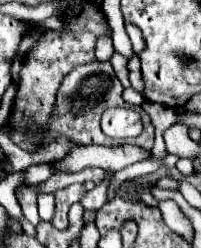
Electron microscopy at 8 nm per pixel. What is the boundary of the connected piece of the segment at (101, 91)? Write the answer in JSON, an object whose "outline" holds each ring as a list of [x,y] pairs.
{"outline":[[[88,62],[82,66],[76,66],[62,82],[58,90],[58,102],[54,118],[50,120],[50,126],[46,128],[44,142],[52,142],[58,136],[66,136],[76,144],[100,144],[100,146],[118,146],[124,144],[122,140],[112,140],[100,130],[100,114],[106,108],[112,106],[126,106],[122,100],[122,84],[112,68],[110,62]]]}

